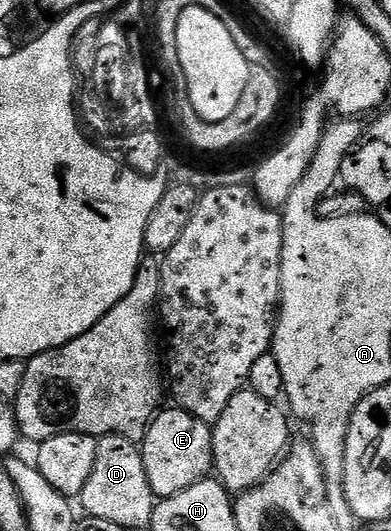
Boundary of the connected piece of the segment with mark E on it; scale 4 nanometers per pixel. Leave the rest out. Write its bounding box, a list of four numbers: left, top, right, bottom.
[142,409,214,500]

